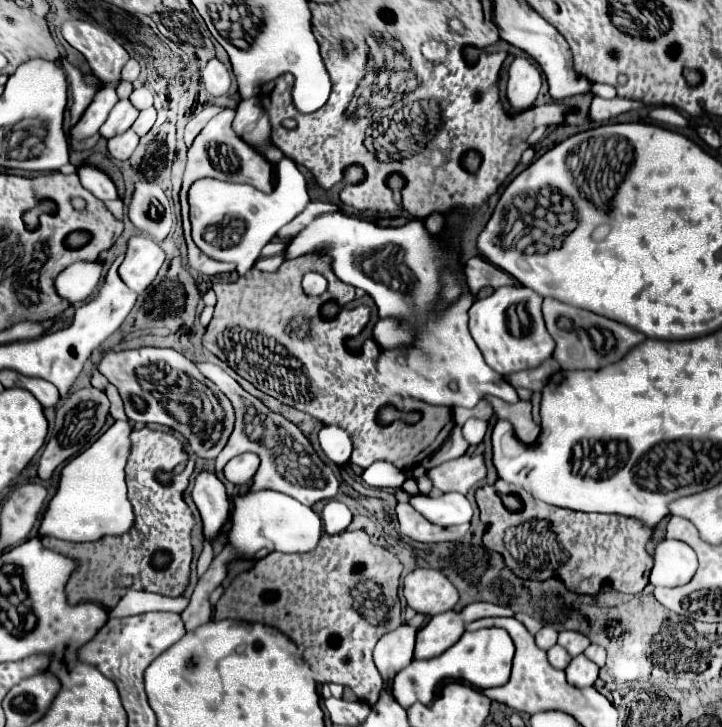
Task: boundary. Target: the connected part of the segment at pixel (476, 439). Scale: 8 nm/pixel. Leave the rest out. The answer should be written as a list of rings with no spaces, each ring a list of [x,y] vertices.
[[[473,417],[467,419],[467,421],[463,423],[463,427],[461,427],[463,437],[465,437],[465,441],[467,441],[469,445],[479,445],[479,443],[483,441],[487,429],[487,422],[481,421],[481,419],[473,419]]]

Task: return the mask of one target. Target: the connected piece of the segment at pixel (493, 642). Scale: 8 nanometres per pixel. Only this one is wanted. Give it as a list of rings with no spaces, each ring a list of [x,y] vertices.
[[[479,629],[473,633],[463,633],[463,637],[443,655],[427,661],[411,661],[411,665],[399,671],[393,679],[393,697],[399,705],[403,705],[403,709],[409,709],[417,701],[429,705],[434,699],[435,688],[445,677],[465,679],[479,689],[499,687],[509,681],[513,651],[513,641],[503,629]]]

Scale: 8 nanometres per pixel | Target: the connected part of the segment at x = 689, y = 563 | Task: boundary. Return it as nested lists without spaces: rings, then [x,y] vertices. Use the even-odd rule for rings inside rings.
[[[669,541],[657,545],[655,549],[655,565],[651,571],[651,585],[663,587],[679,587],[691,581],[695,569],[699,567],[695,551],[681,541]]]

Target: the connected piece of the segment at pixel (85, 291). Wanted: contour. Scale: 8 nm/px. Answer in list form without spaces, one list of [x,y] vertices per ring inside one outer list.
[[[83,261],[67,267],[55,279],[57,293],[73,305],[79,301],[85,301],[99,283],[101,267],[103,263],[83,263]]]

